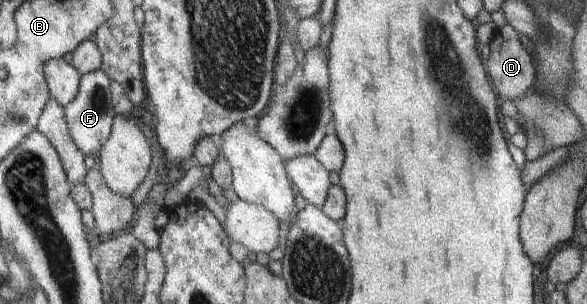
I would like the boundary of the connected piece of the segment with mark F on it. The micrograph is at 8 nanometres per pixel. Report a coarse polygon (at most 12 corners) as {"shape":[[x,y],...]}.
{"shape":[[81,76],[64,107],[77,149],[98,157],[117,112],[110,77]]}

